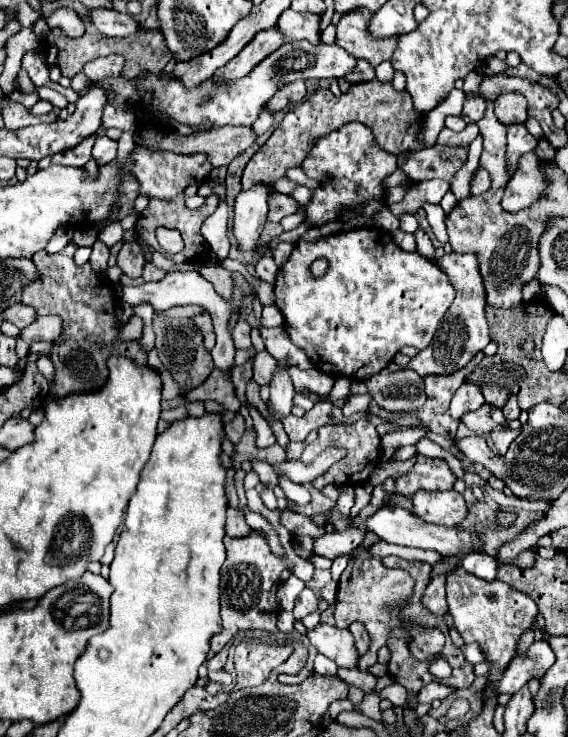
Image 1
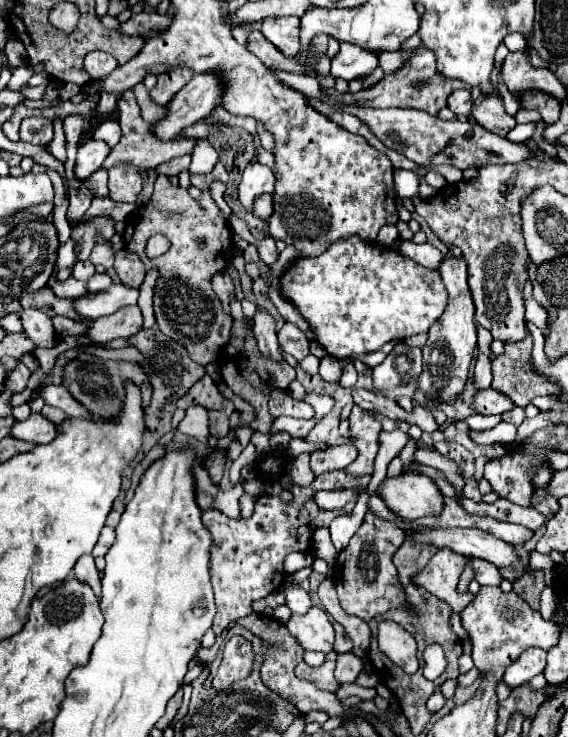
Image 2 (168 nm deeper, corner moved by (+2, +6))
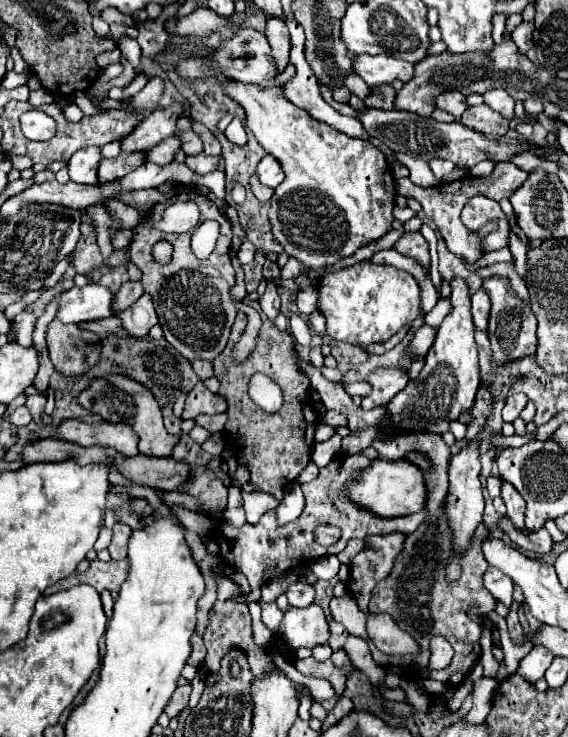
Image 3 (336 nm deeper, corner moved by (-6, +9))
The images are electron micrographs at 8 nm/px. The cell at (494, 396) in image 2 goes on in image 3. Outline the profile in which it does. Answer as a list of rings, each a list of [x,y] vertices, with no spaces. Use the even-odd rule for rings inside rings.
[[[510,395],[504,403],[504,409],[502,409],[502,419],[504,421],[514,421],[516,417],[520,417],[520,411],[526,407],[528,403],[528,397],[526,395]]]

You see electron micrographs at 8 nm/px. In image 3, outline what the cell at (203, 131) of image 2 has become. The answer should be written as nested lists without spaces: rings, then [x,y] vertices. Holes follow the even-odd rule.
[[[172,135],[172,137],[168,137],[166,141],[162,141],[158,147],[154,147],[154,149],[148,151],[148,153],[150,153],[150,155],[148,155],[148,161],[156,163],[156,165],[166,165],[168,161],[174,161],[174,155],[176,155],[180,149],[182,149],[180,137]]]

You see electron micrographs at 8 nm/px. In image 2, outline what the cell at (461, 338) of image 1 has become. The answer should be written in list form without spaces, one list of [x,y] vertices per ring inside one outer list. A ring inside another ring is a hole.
[[[444,258],[438,268],[442,282],[448,292],[448,306],[444,308],[442,316],[430,326],[428,342],[424,344],[424,370],[416,382],[414,400],[422,406],[436,408],[436,404],[452,404],[464,392],[468,370],[476,350],[476,322],[474,322],[474,302],[468,290],[468,274],[466,262],[462,258]]]

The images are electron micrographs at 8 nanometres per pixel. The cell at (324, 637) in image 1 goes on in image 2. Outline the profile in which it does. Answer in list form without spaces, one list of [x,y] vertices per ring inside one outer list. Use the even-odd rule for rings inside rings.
[[[312,606],[302,616],[292,614],[290,620],[286,622],[286,628],[304,650],[314,650],[324,654],[332,650],[334,628],[328,620],[328,614],[318,606]]]

